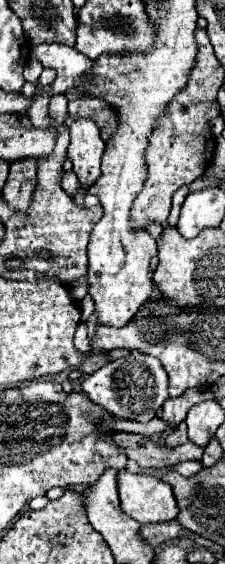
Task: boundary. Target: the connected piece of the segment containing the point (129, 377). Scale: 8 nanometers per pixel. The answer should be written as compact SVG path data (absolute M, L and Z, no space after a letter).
M131 352L129 356L113 360L85 378L81 388L93 404L105 408L109 414L125 420L149 422L159 414L163 402L167 400L167 372L153 356Z

